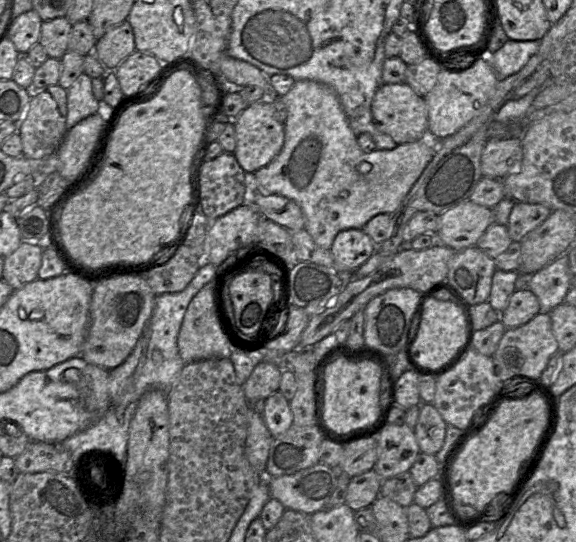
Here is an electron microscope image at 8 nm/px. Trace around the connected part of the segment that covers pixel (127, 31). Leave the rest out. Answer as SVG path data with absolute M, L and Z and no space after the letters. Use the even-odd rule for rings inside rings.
M124 21L97 38L93 54L107 71L114 71L135 49L131 25Z

